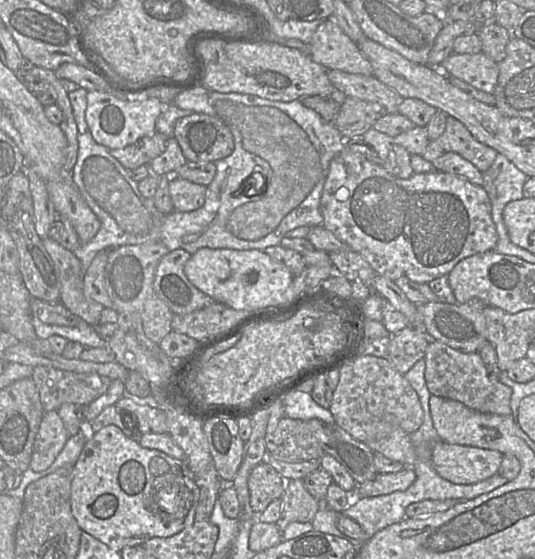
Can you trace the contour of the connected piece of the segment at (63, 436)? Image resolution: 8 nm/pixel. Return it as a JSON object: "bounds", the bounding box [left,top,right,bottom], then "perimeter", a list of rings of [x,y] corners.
{"bounds":[29,410,69,472],"perimeter":[[[57,410],[44,413],[33,445],[29,468],[34,472],[48,469],[69,439]]]}

